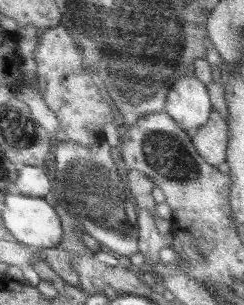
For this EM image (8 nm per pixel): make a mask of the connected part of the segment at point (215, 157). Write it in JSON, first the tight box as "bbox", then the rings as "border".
{"bbox":[191,111,228,166],"border":[[[216,111],[210,112],[208,121],[191,133],[196,151],[210,165],[218,166],[225,162],[228,145],[228,125]]]}

